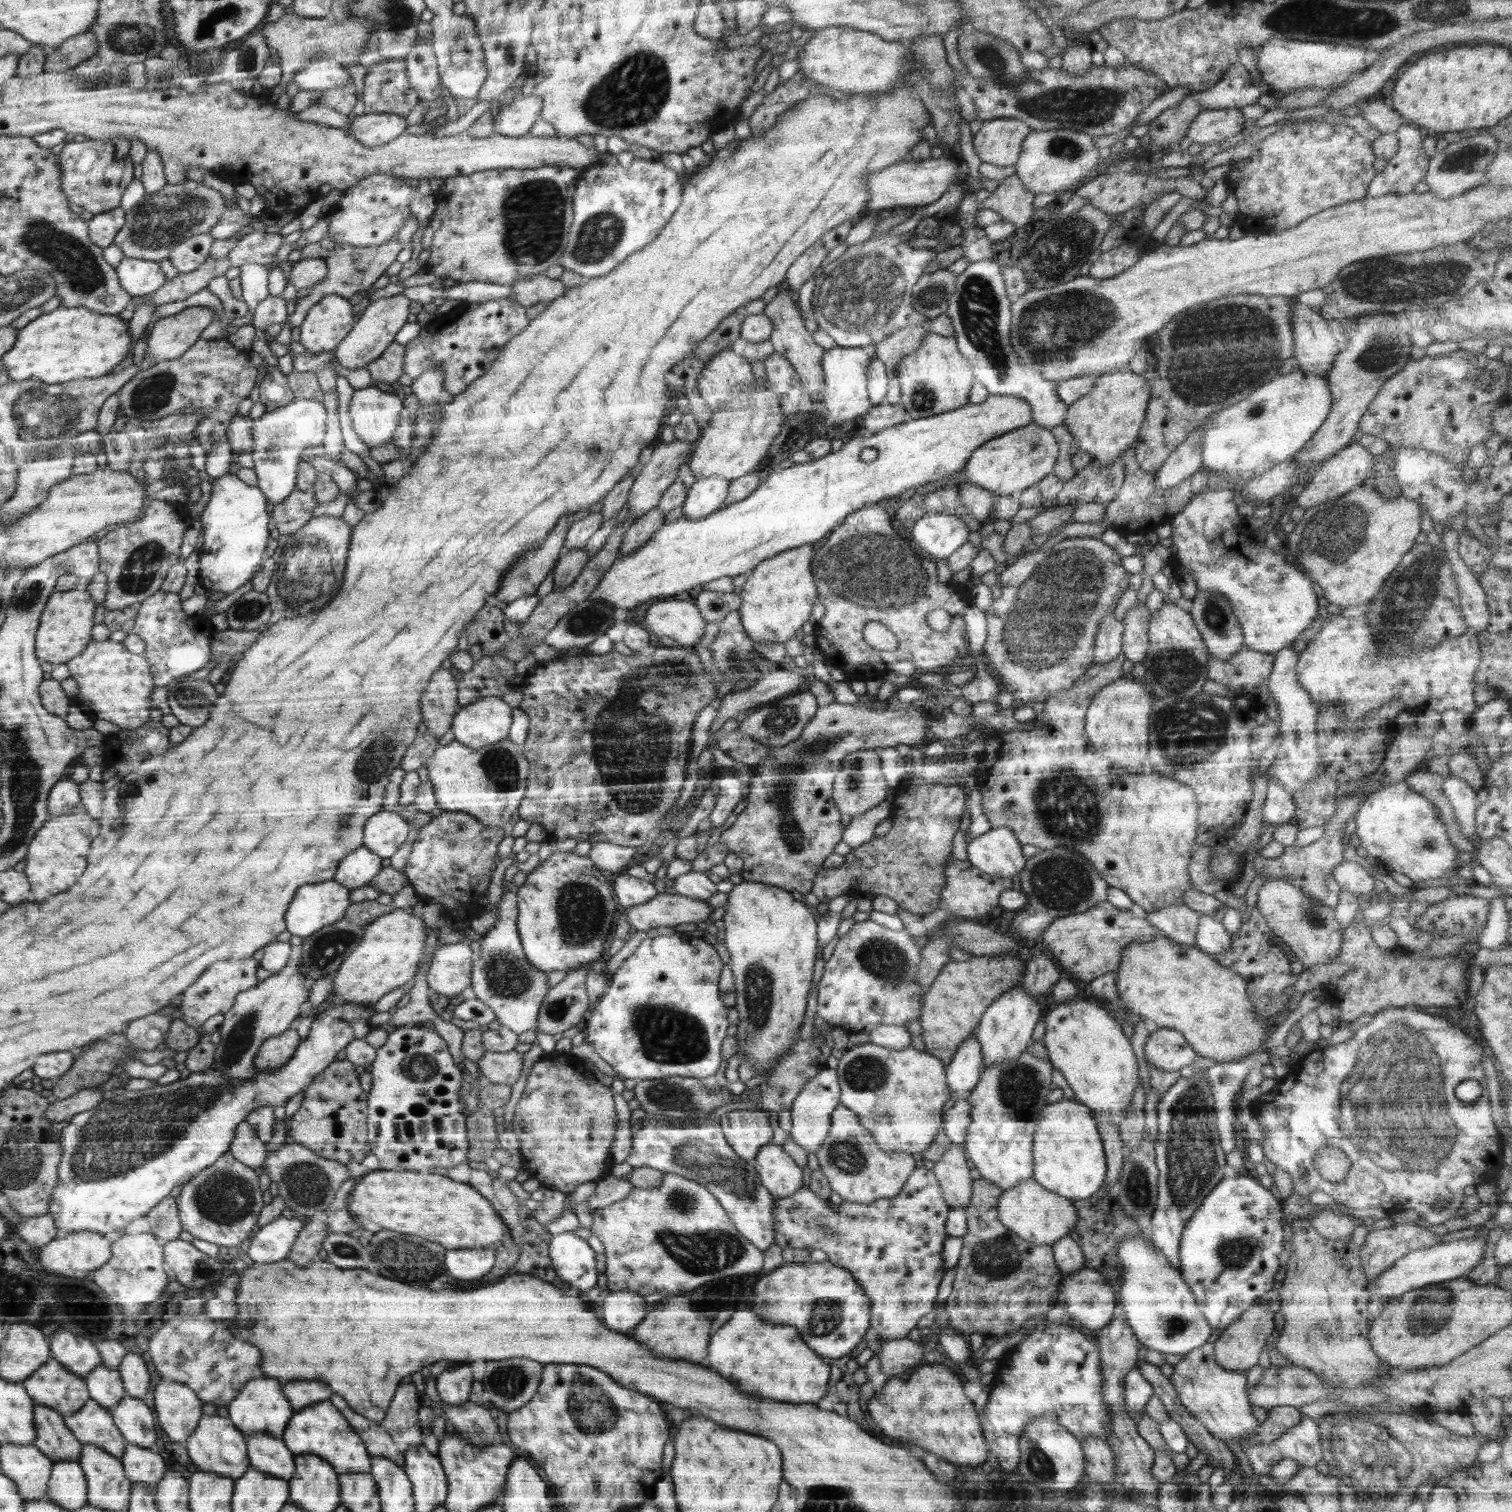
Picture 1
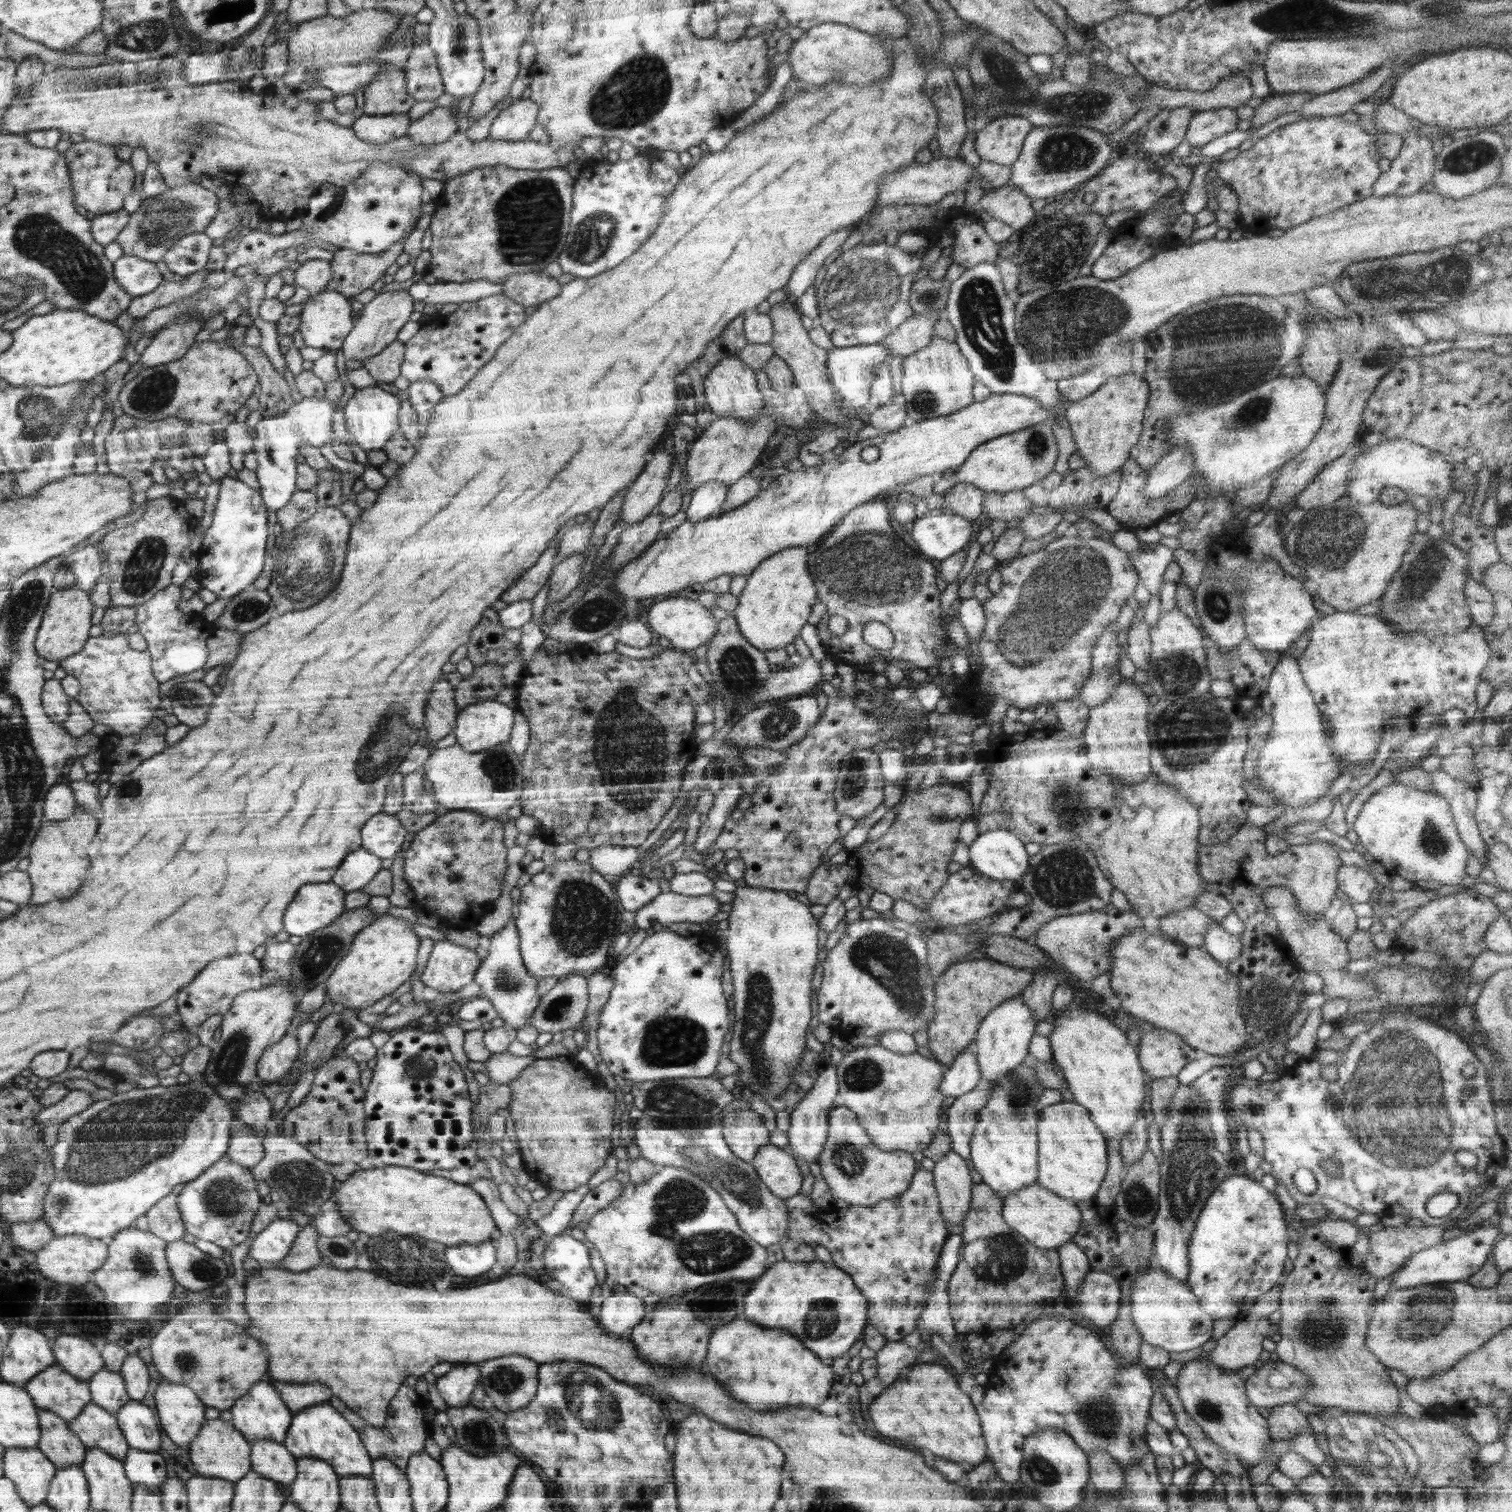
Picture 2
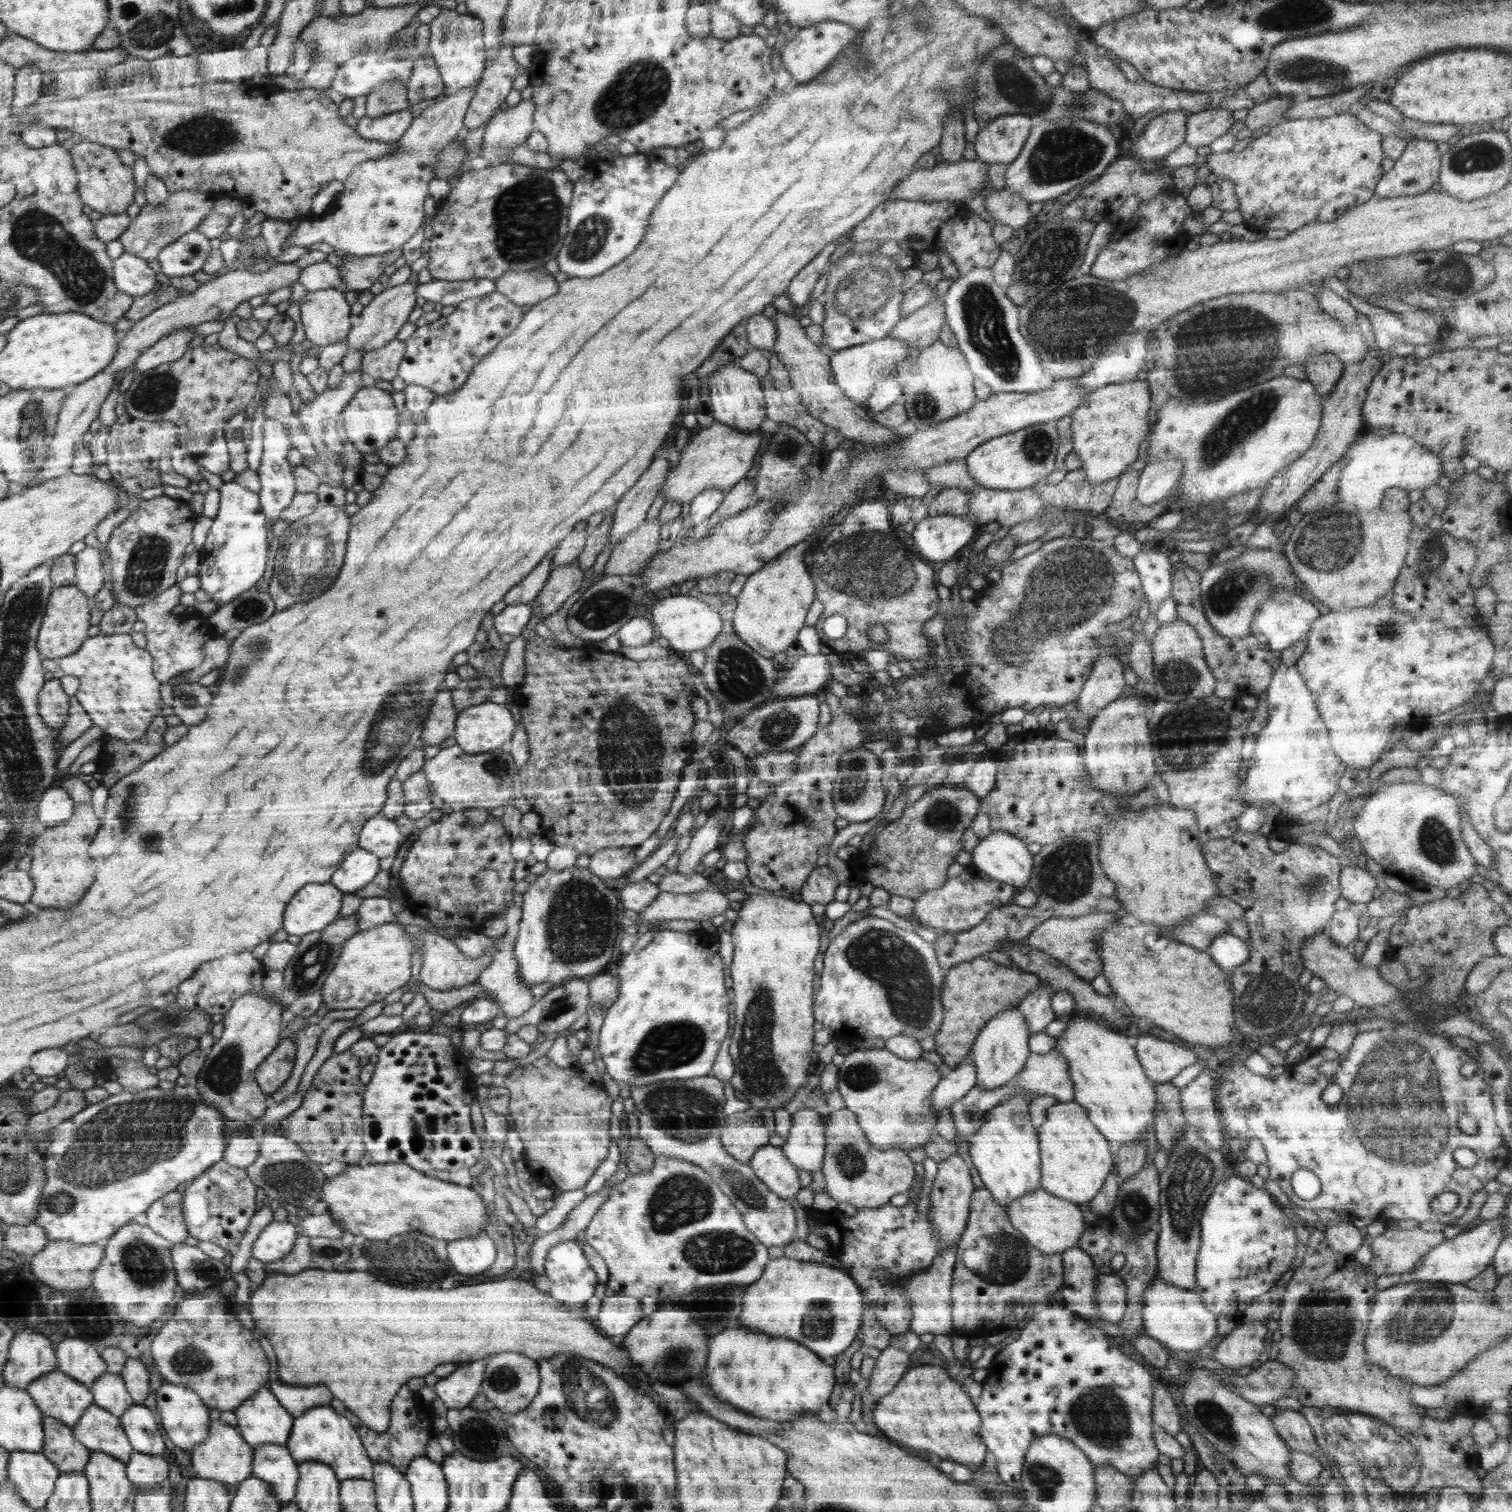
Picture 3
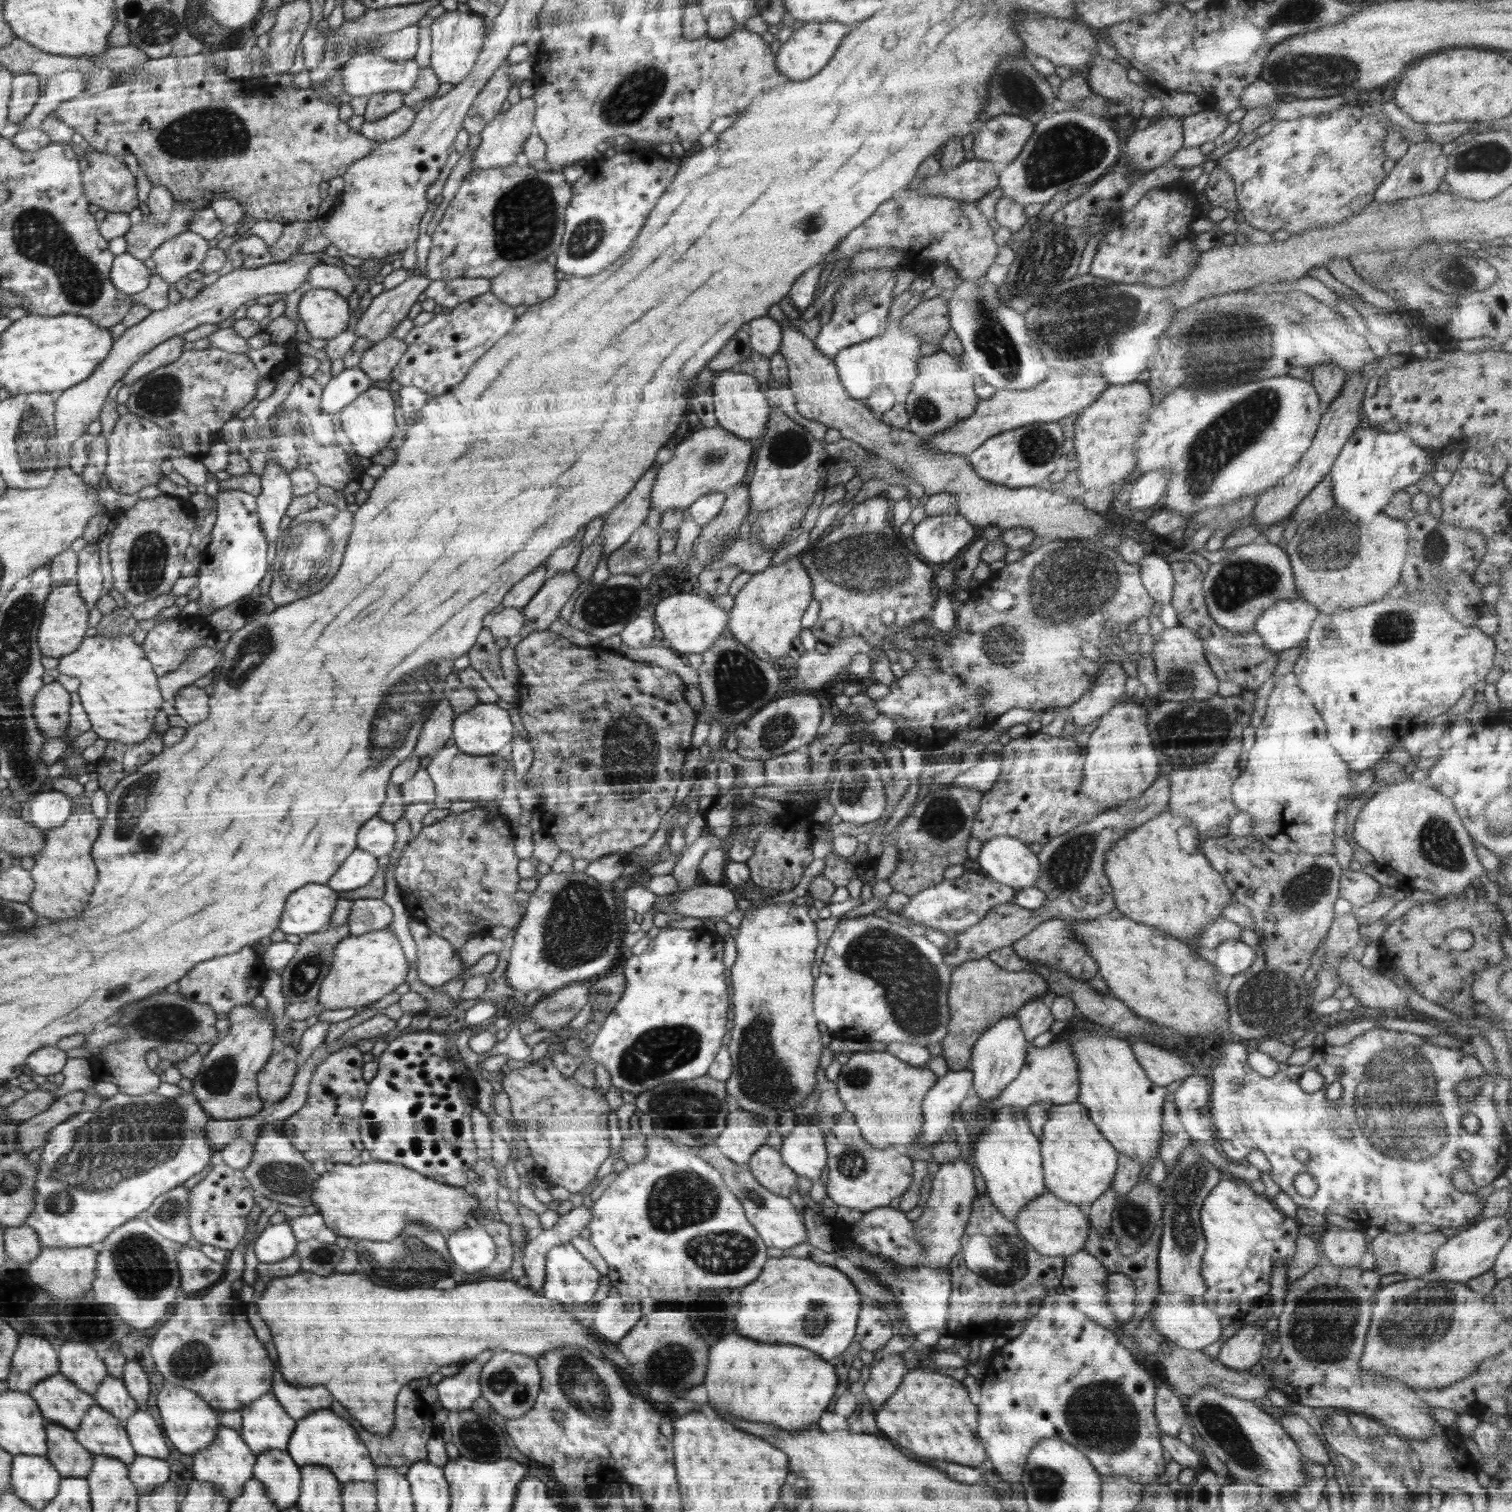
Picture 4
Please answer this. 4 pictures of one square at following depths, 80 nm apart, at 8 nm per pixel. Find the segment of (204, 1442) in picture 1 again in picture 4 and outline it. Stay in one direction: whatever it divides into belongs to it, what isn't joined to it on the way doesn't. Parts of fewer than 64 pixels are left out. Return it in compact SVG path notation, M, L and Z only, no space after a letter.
M229 1427L220 1428L214 1442L202 1451L196 1451L192 1456L194 1479L215 1484L230 1501L243 1494L246 1483L252 1478L252 1466L257 1462L242 1433Z

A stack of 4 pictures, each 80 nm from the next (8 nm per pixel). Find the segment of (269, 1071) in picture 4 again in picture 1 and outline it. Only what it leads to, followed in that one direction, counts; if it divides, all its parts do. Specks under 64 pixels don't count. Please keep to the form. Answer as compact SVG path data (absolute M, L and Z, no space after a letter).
M294 1027L284 1031L282 1035L273 1036L262 1044L256 1056L256 1068L261 1071L276 1071L286 1066L295 1052L301 1038Z

